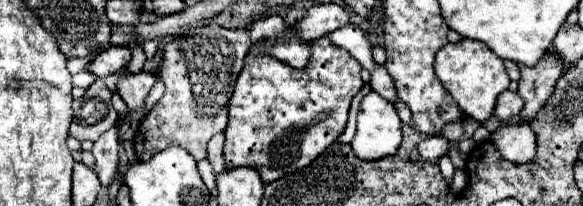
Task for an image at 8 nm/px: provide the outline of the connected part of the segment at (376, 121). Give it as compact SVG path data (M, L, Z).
M369 92L359 106L357 132L351 140L351 148L361 160L381 160L397 152L401 144L401 120L391 102L377 92Z

